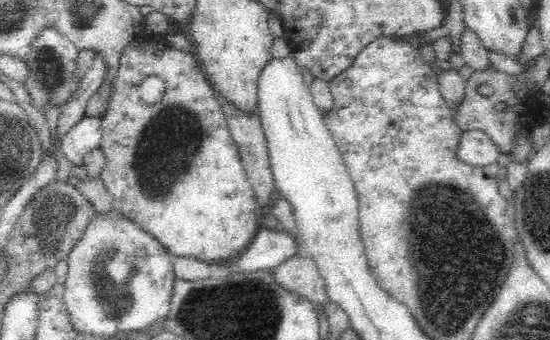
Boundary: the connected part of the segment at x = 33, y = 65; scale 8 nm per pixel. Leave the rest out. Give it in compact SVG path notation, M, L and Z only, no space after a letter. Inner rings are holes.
M51 27L38 34L32 44L32 49L25 58L29 74L23 86L26 89L27 100L31 100L31 104L37 106L42 114L45 106L62 107L80 89L86 71L80 70L76 63L79 51L67 37Z

